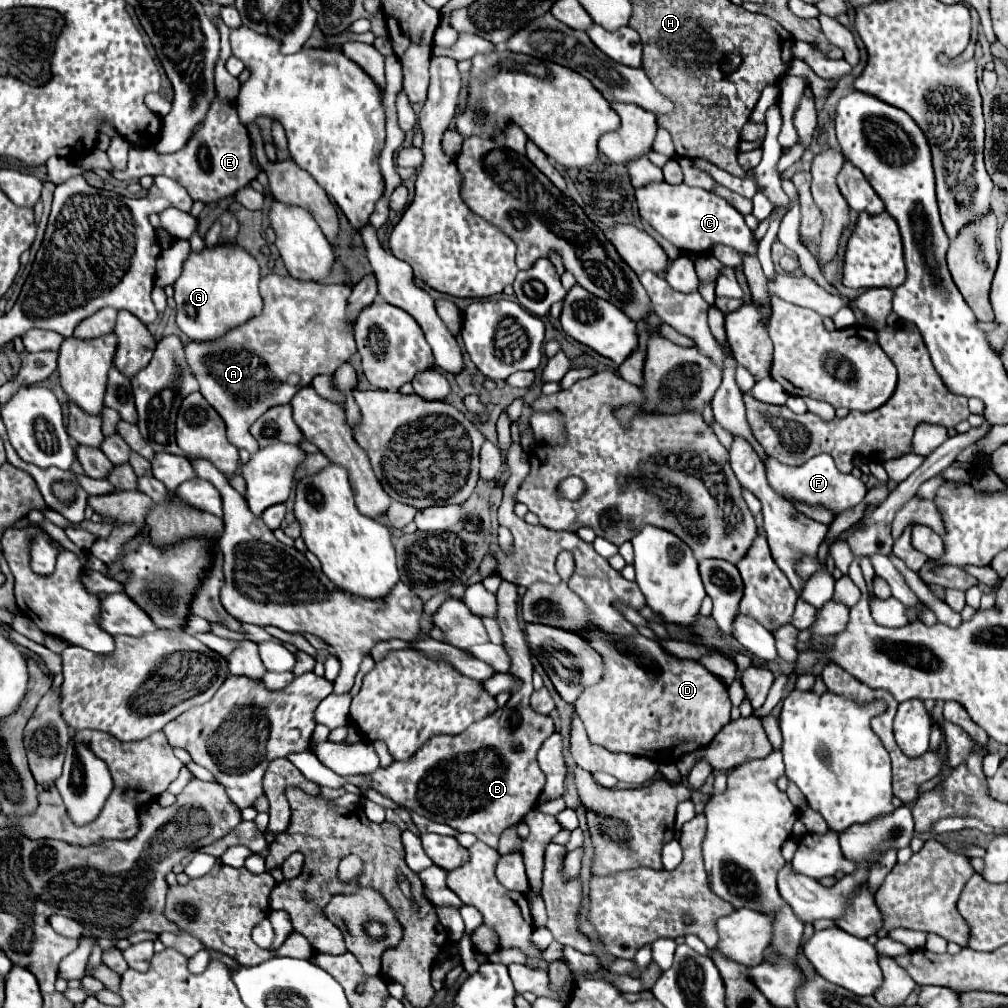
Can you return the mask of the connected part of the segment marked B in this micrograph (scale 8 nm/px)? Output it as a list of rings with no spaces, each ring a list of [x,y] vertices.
[[[501,582],[497,590],[497,622],[503,632],[503,646],[511,658],[509,674],[521,680],[521,686],[511,690],[507,704],[457,736],[429,738],[417,754],[365,774],[365,782],[357,786],[363,798],[373,788],[395,800],[401,808],[415,810],[459,832],[475,834],[477,840],[491,848],[497,848],[505,828],[521,822],[537,806],[545,786],[545,774],[537,764],[537,750],[555,732],[553,720],[529,706],[533,664],[525,634],[517,622],[517,586],[511,582]]]

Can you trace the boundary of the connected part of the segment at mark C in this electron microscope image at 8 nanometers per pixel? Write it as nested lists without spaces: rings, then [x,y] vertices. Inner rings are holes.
[[[649,182],[641,188],[635,188],[635,198],[641,218],[683,252],[707,254],[715,244],[731,246],[743,256],[757,252],[757,242],[753,238],[753,232],[747,228],[743,216],[715,192],[689,188],[687,184]]]

